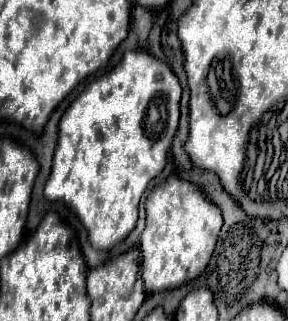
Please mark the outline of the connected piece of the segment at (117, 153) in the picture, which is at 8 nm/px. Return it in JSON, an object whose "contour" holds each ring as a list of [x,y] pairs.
{"contour":[[[127,51],[121,59],[121,63],[111,69],[107,75],[103,75],[101,79],[95,81],[95,87],[85,87],[85,91],[69,105],[69,109],[63,113],[61,121],[59,121],[59,139],[57,139],[57,149],[55,149],[55,157],[53,157],[53,169],[51,169],[51,177],[45,185],[45,197],[49,201],[65,201],[75,213],[77,217],[83,221],[83,225],[89,229],[89,243],[95,249],[113,249],[121,239],[125,239],[135,223],[137,223],[137,207],[141,201],[141,195],[145,193],[149,181],[159,175],[165,167],[165,159],[167,159],[167,151],[171,147],[173,135],[177,131],[177,123],[179,123],[179,101],[181,101],[181,85],[177,81],[177,75],[169,69],[167,63],[155,59],[153,55],[149,55],[147,51]]]}

